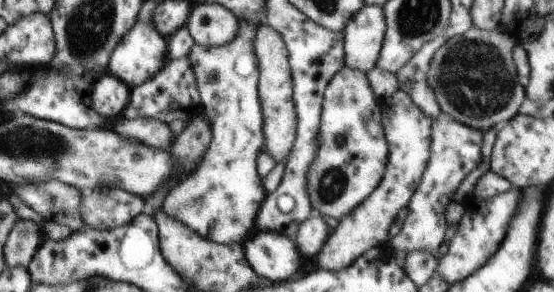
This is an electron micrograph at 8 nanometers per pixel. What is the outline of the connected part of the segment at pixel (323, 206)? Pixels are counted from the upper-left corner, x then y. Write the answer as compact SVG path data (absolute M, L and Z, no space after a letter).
M343 67L324 92L318 131L318 153L308 167L308 199L315 213L340 221L378 187L384 175L389 145L378 105L366 72Z

